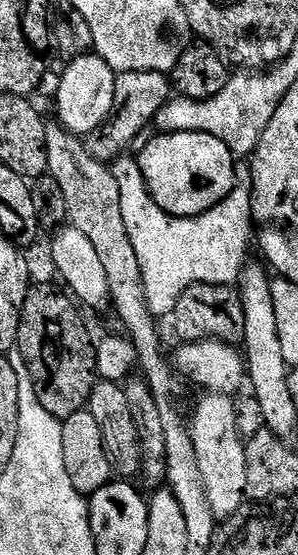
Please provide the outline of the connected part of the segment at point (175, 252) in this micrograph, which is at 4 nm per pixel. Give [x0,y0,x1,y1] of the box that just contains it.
[110,156,253,319]

